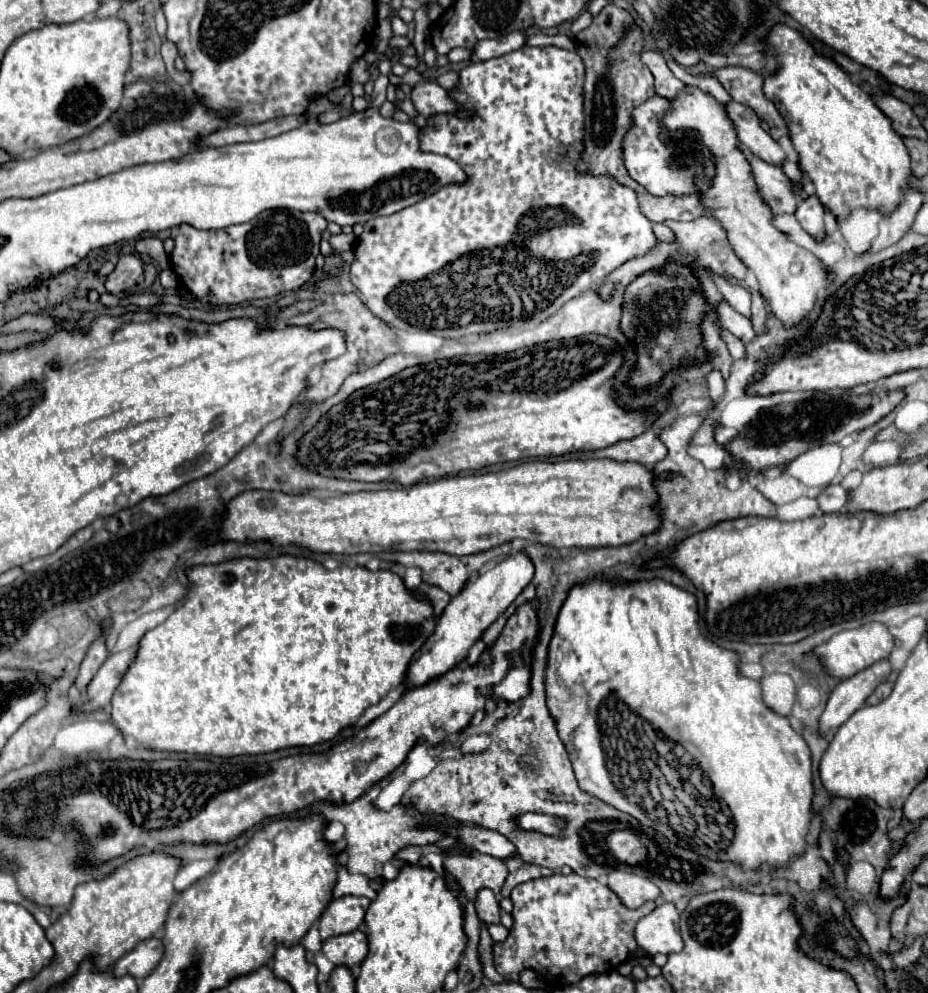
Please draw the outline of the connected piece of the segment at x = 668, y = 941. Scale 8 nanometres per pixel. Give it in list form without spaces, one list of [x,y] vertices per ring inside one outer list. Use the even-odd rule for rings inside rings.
[[[672,903],[658,905],[650,915],[642,917],[634,929],[638,949],[648,957],[654,957],[658,953],[678,953],[684,947],[678,923],[680,913]]]

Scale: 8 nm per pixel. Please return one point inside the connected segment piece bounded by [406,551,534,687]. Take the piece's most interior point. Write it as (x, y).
(469, 614)

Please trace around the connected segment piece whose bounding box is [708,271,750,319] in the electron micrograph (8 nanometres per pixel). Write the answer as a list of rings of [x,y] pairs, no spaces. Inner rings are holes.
[[[708,271],[708,275],[712,275],[714,285],[716,285],[718,291],[722,293],[722,297],[724,297],[738,313],[742,313],[744,317],[750,319],[750,293],[748,293],[744,287],[736,287],[736,285],[726,283],[724,277],[714,275],[712,271]]]

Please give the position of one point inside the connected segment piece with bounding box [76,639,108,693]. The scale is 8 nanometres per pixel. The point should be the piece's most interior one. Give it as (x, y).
(97, 655)

